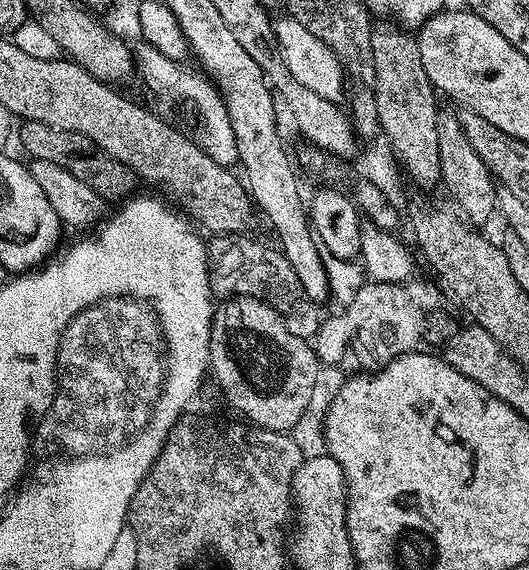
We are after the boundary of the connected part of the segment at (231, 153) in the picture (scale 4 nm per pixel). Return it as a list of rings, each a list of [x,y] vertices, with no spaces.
[[[145,43],[139,49],[139,77],[145,80],[145,85],[153,93],[158,93],[165,101],[190,101],[193,109],[197,112],[197,121],[201,126],[195,132],[195,140],[215,163],[226,167],[233,167],[238,164],[237,140],[235,131],[231,131],[232,117],[227,115],[225,100],[217,92],[217,86],[204,75],[196,77],[193,73],[188,73],[178,62],[171,60],[167,55],[163,55],[159,50],[154,49],[151,44]]]

